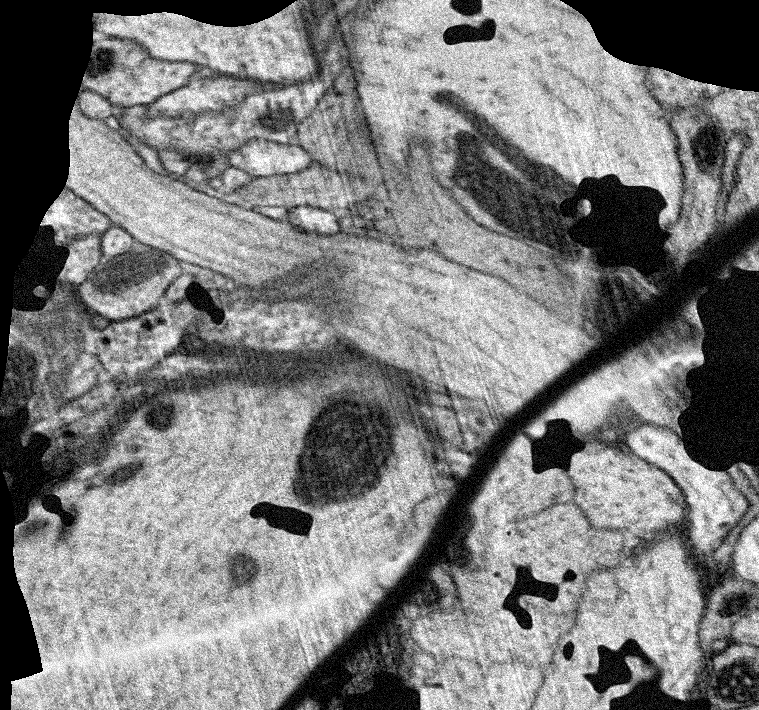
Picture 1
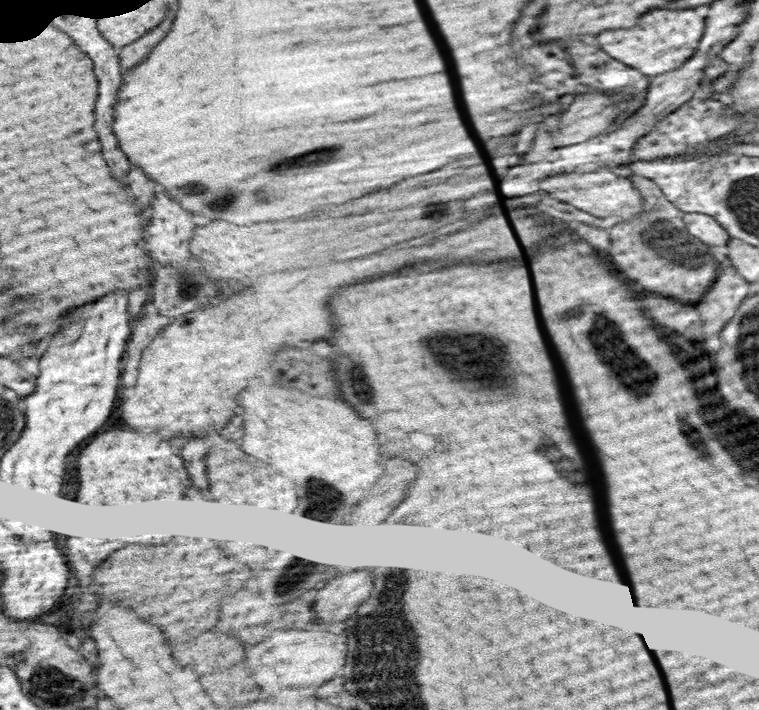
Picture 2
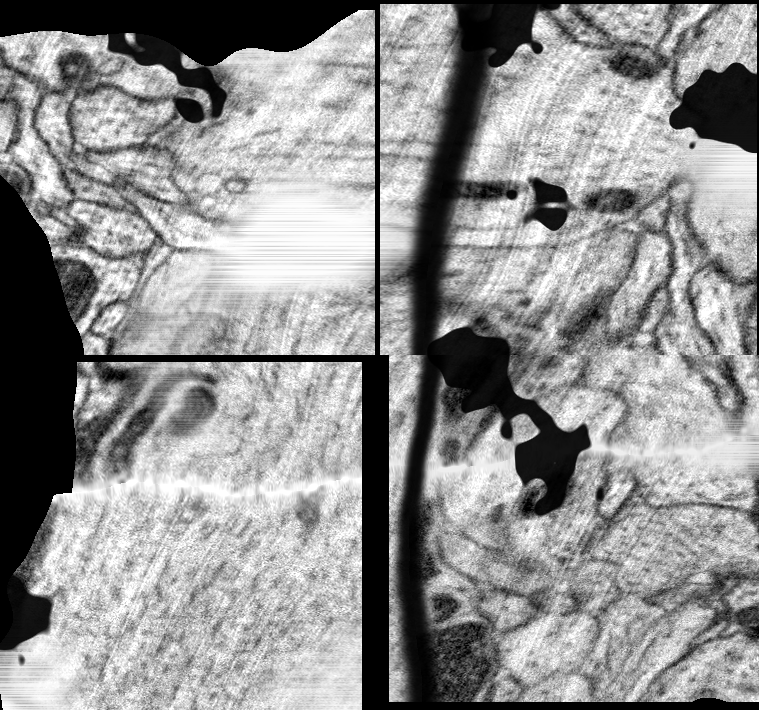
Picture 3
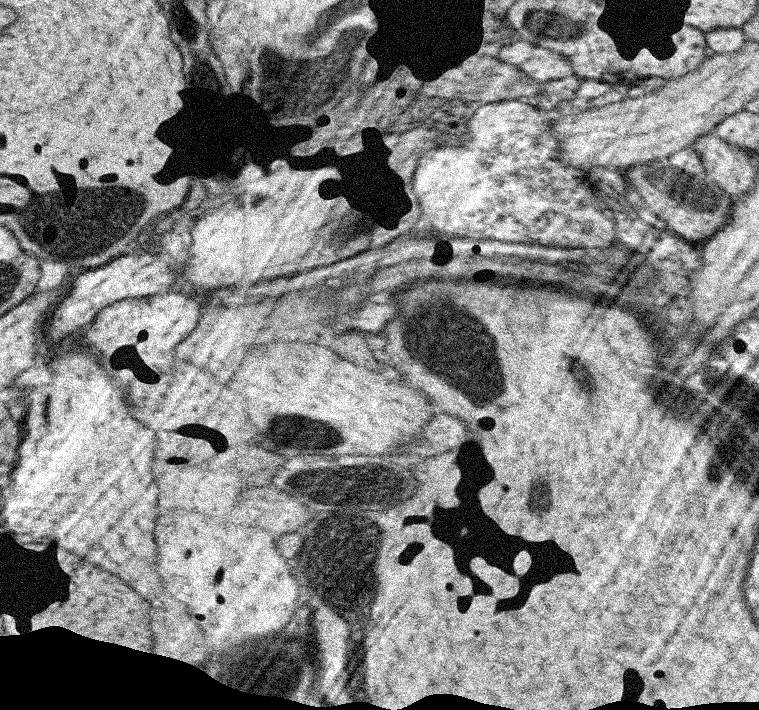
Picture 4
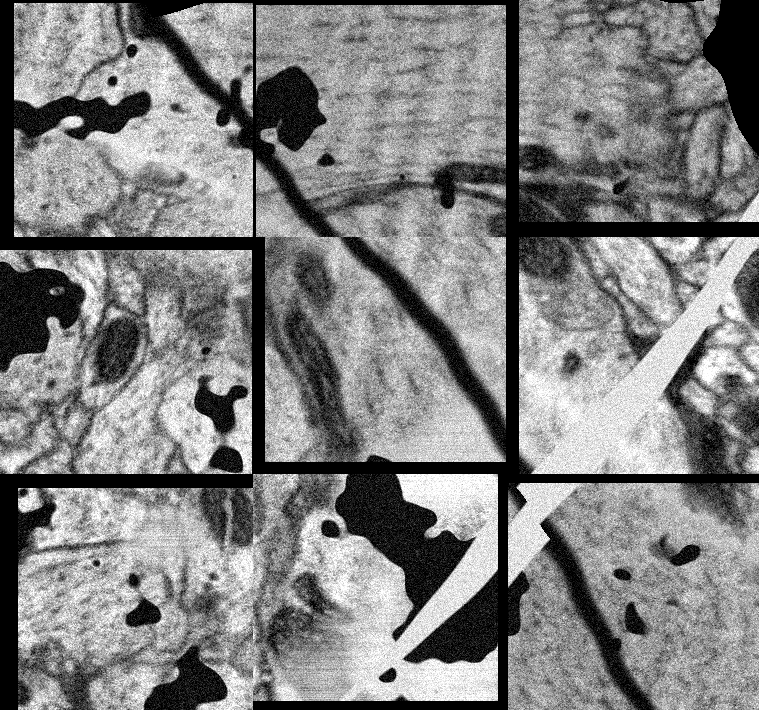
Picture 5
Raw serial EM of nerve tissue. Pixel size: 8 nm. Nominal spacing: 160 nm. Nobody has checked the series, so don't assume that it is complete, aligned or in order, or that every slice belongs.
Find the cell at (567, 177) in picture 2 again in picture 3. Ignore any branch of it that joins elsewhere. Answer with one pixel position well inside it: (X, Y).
(170, 284)

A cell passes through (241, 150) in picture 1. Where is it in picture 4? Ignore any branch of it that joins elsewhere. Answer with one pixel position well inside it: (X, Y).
(544, 65)

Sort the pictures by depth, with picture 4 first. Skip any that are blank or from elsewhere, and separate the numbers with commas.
4, 1, 2, 3, 5

